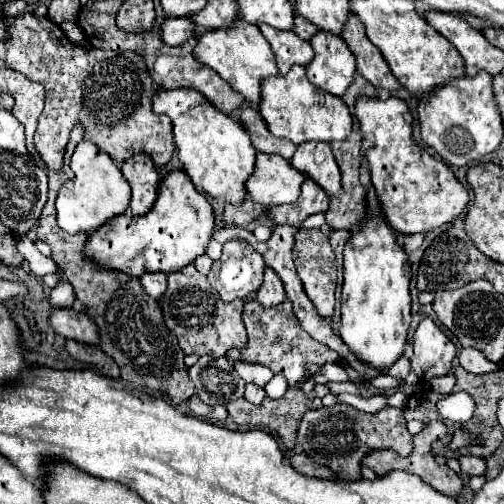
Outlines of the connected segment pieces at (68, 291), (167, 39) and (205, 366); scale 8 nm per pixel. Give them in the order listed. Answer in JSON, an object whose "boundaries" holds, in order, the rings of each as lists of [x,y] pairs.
{"boundaries":[[[[60,278],[59,285],[49,295],[51,307],[55,307],[55,309],[69,309],[73,305],[73,301],[75,301],[73,287],[67,281]]],[[[165,19],[161,25],[161,41],[169,47],[183,45],[195,31],[191,19]]],[[[199,357],[199,361],[189,367],[189,377],[195,383],[197,397],[211,407],[227,405],[243,397],[245,391],[245,381],[233,371],[233,363],[225,357]]]]}

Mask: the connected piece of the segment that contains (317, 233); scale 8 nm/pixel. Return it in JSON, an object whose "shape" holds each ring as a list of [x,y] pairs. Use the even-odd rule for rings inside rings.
{"shape":[[[301,229],[295,239],[293,247],[293,261],[297,267],[297,275],[303,281],[305,293],[315,305],[317,313],[325,319],[333,315],[333,305],[335,305],[335,285],[337,285],[337,263],[335,263],[335,253],[333,247],[327,239],[327,235],[321,229]]]}

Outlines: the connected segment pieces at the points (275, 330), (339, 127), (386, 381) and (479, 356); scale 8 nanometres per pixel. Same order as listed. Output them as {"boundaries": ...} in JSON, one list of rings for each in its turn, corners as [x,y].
{"boundaries":[[[[255,299],[245,301],[245,309],[243,309],[243,321],[249,333],[249,345],[245,349],[231,349],[227,353],[227,359],[231,361],[245,361],[245,363],[259,363],[269,367],[275,375],[283,375],[285,381],[289,385],[295,385],[299,381],[309,379],[313,373],[317,373],[325,363],[339,363],[341,357],[317,343],[315,339],[311,339],[309,333],[305,333],[297,321],[297,317],[293,315],[291,303],[283,301],[277,307],[261,307]]],[[[293,65],[287,75],[263,79],[257,113],[275,137],[289,139],[295,145],[305,141],[343,141],[351,133],[351,115],[347,105],[339,97],[313,87],[305,75],[305,67],[301,65]]],[[[379,375],[379,377],[375,377],[373,381],[371,381],[375,387],[385,387],[385,389],[397,389],[397,387],[401,387],[405,381],[397,381],[397,379],[393,379],[391,375]]],[[[471,347],[459,353],[459,365],[469,373],[489,373],[497,369],[497,363],[489,361],[481,351],[471,349]]]]}

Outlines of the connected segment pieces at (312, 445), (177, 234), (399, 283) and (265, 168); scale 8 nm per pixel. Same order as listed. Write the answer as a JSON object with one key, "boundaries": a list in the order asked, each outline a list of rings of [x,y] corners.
{"boundaries":[[[[337,403],[333,407],[311,409],[303,415],[297,429],[297,445],[303,445],[305,455],[315,463],[329,467],[339,481],[359,481],[361,477],[361,461],[367,453],[377,449],[393,449],[401,457],[409,457],[413,451],[413,435],[407,431],[403,409],[385,407],[379,413],[361,413],[355,407],[345,403]]],[[[171,171],[159,185],[159,197],[153,209],[141,217],[119,215],[89,235],[85,253],[99,267],[115,267],[127,275],[141,277],[145,273],[175,273],[205,253],[213,235],[213,209],[205,195],[199,193],[183,171]]],[[[367,217],[363,229],[351,233],[343,257],[345,281],[341,291],[339,335],[363,363],[377,371],[387,371],[403,355],[411,323],[411,267],[407,255],[395,243],[395,235],[385,219]]],[[[257,153],[255,171],[247,179],[245,189],[255,203],[271,207],[281,203],[295,203],[303,181],[305,175],[301,175],[281,155]]]]}

